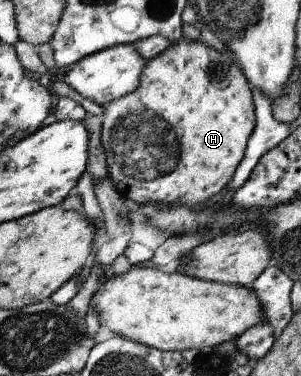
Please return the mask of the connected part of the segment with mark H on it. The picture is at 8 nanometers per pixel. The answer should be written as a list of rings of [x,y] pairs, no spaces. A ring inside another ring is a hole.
[[[181,37],[171,42],[161,53],[154,58],[148,59],[143,64],[142,73],[139,76],[137,87],[129,94],[123,95],[119,99],[114,99],[103,106],[102,126],[100,127],[101,147],[104,149],[105,161],[107,163],[108,175],[115,191],[124,201],[131,200],[136,204],[151,202],[152,204],[167,204],[168,206],[184,205],[191,207],[201,207],[219,190],[227,185],[231,179],[236,165],[241,161],[246,148],[246,141],[253,131],[255,125],[254,105],[248,81],[241,73],[237,63],[229,59],[229,55],[218,52],[207,47],[199,40],[186,40]]]

